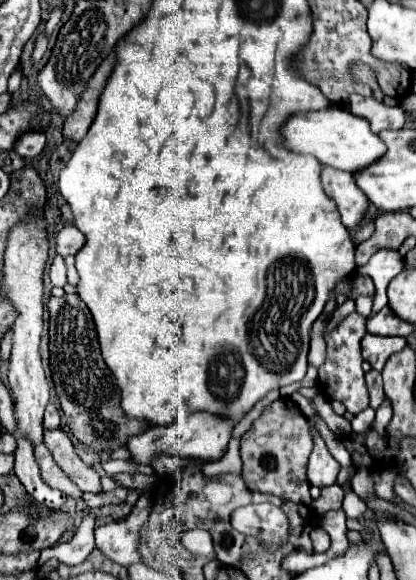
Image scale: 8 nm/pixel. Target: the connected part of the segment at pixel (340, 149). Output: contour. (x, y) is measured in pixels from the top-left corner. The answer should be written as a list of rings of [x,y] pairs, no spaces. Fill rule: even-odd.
[[[332,105],[326,111],[304,111],[304,113],[294,113],[288,117],[280,129],[282,143],[286,149],[298,151],[298,153],[308,153],[316,157],[320,163],[330,165],[334,169],[342,171],[360,171],[366,165],[374,163],[378,157],[386,153],[386,145],[374,135],[368,127],[368,121],[364,117],[352,115],[346,109]]]

